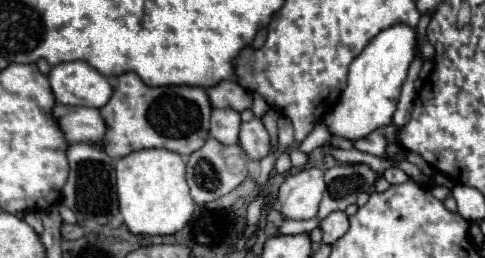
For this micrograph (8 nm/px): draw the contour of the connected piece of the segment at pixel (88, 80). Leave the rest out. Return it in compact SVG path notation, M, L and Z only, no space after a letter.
M65 62L51 68L49 82L59 104L103 108L111 98L111 82L87 62Z

